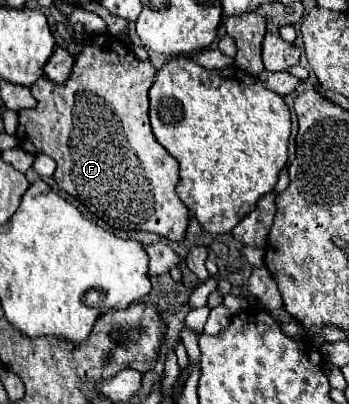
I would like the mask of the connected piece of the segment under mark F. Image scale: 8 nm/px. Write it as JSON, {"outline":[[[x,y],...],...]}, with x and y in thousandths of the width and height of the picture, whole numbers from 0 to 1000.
{"outline":[[[266,87],[266,92],[249,92],[249,101],[238,106],[238,126],[232,136],[215,141],[215,161],[209,161],[209,181],[203,191],[163,210],[163,205],[146,203],[132,191],[120,188],[112,200],[100,200],[89,210],[89,235],[106,245],[106,265],[95,270],[66,270],[54,280],[54,314],[49,314],[49,359],[60,369],[72,369],[77,379],[89,384],[106,384],[106,379],[129,379],[140,389],[152,389],[152,399],[163,403],[163,418],[152,428],[152,443],[163,448],[169,468],[198,478],[203,488],[226,493],[266,532],[278,532],[289,547],[301,547],[307,557],[324,557],[324,567],[358,567],[358,572],[427,572],[427,577],[450,577],[461,587],[479,587],[490,597],[524,597],[530,587],[530,572],[536,572],[536,557],[542,557],[542,517],[530,512],[530,502],[513,493],[501,463],[507,463],[507,448],[513,448],[513,403],[450,354],[450,344],[438,339],[433,329],[433,309],[427,309],[427,215],[438,210],[444,200],[444,171],[433,161],[433,151],[398,151],[375,121],[347,106],[341,97],[330,97],[324,87]]]}

